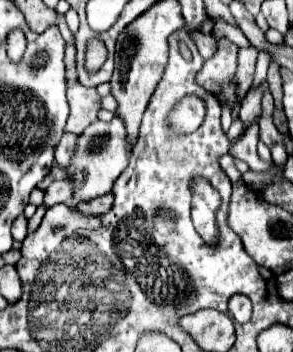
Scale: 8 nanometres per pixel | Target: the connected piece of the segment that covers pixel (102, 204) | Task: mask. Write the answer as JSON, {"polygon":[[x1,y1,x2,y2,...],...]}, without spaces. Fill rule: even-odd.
{"polygon":[[108,192,108,194,104,194,104,196,88,202,88,204,82,204,82,212,88,216,102,216,112,208,112,202,114,202,114,194]]}

